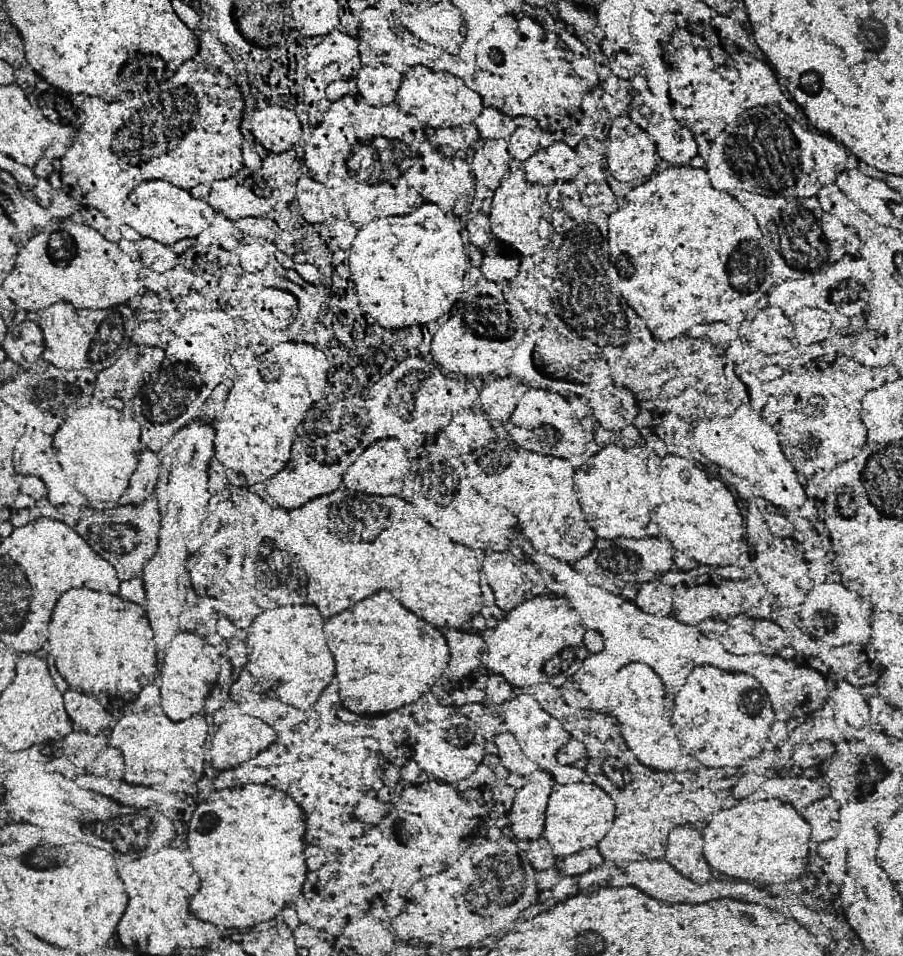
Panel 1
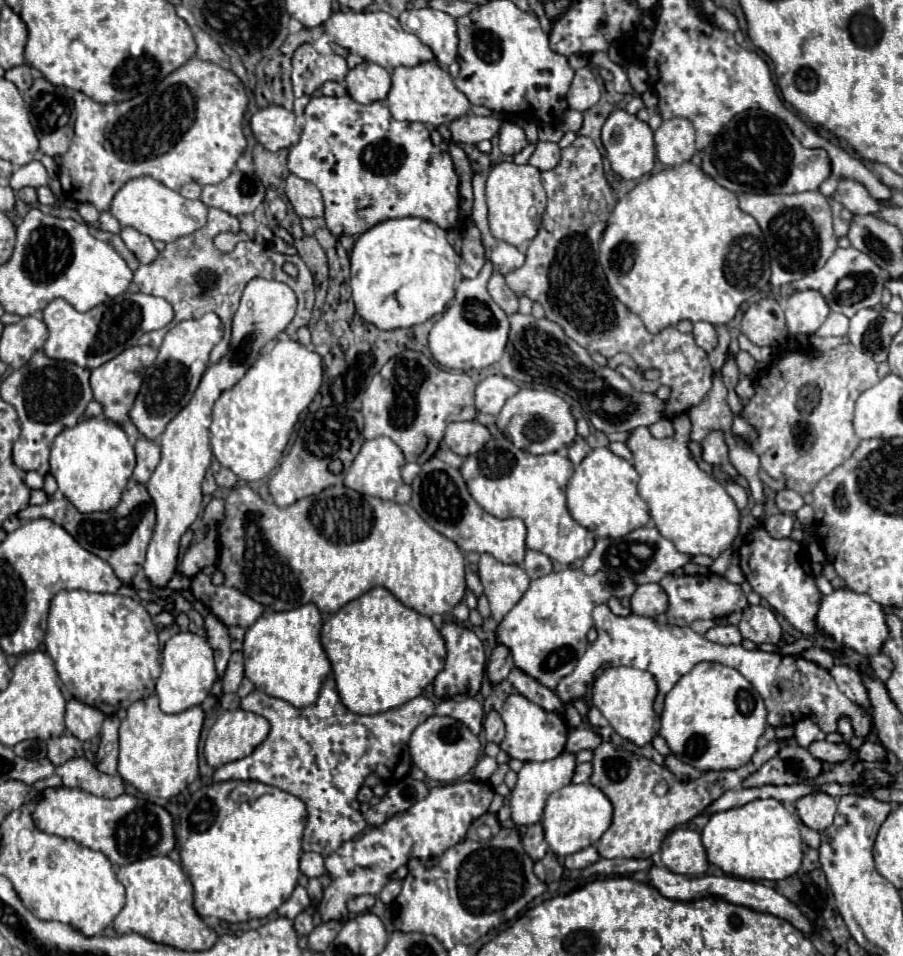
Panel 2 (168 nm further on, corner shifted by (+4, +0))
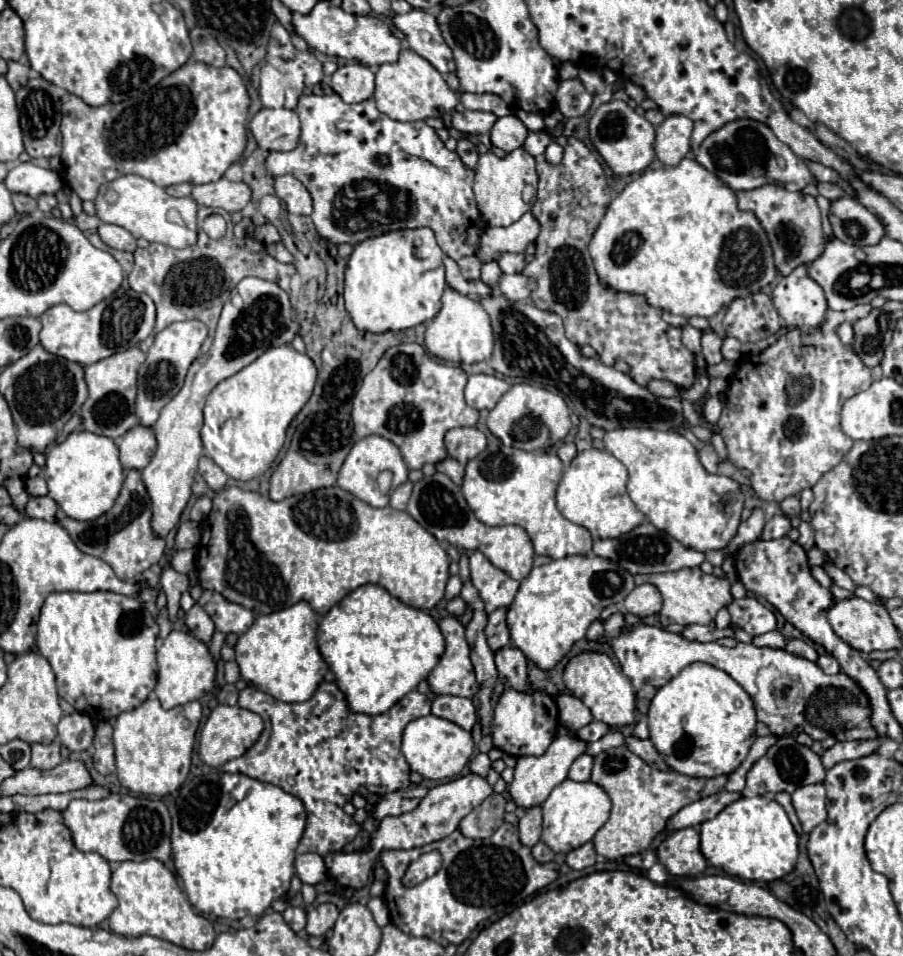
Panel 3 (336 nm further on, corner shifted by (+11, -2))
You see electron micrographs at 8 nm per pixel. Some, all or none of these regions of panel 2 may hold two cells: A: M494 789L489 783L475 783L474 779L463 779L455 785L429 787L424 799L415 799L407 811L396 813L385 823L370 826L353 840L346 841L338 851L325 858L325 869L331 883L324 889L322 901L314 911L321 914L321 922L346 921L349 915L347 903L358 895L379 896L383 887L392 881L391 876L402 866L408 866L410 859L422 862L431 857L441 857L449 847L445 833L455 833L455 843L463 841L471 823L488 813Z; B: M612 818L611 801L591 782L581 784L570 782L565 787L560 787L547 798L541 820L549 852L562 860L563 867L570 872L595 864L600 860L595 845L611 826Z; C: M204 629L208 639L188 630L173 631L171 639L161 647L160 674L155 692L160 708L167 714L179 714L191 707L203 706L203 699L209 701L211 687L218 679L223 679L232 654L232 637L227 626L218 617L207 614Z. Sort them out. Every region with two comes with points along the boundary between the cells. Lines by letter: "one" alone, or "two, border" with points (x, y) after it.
A: one
B: two, border (594, 845), (591, 844), (572, 852), (562, 860)
C: two, border (207, 639), (213, 652), (213, 664), (217, 678)

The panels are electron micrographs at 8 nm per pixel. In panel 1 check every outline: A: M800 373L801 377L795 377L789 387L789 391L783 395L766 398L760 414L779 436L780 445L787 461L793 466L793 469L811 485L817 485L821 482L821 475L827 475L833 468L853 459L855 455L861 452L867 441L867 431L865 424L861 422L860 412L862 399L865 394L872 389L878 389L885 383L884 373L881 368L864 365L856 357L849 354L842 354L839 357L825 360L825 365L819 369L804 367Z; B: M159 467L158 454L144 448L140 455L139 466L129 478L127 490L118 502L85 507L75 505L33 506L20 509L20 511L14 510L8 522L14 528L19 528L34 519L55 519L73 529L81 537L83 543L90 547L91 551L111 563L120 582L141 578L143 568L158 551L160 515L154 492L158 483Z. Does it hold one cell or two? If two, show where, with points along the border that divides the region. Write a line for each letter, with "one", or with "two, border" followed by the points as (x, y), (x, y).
A: one
B: two, border (153, 496), (138, 503), (122, 503), (119, 501)

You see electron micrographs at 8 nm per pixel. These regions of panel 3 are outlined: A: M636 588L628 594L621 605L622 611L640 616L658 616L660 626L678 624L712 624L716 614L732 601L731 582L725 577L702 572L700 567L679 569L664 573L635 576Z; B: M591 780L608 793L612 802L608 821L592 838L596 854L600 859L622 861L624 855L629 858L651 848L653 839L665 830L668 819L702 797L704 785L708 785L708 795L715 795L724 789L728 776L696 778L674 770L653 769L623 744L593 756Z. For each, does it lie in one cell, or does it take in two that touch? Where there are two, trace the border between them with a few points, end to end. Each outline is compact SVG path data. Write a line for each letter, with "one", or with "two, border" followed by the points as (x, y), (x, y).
A: two, border (637, 584), (649, 582), (657, 588), (662, 598), (658, 615)
B: one

